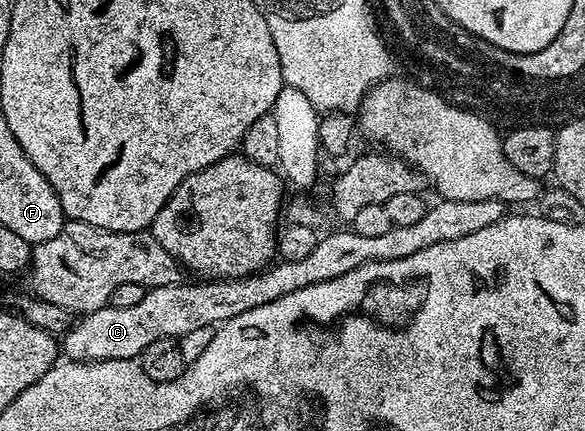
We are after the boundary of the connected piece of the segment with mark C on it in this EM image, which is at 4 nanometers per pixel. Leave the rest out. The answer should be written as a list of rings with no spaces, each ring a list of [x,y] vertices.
[[[439,199],[428,206],[425,217],[414,225],[392,227],[389,233],[378,237],[361,237],[361,233],[350,229],[339,229],[332,235],[324,234],[317,249],[312,249],[301,261],[279,261],[256,275],[246,275],[240,279],[211,279],[186,283],[180,281],[164,287],[144,290],[137,305],[124,307],[106,306],[96,311],[88,311],[61,336],[61,351],[68,360],[77,363],[96,363],[110,359],[138,360],[145,345],[161,339],[178,340],[180,336],[202,326],[216,326],[245,313],[257,309],[257,305],[269,305],[285,293],[305,289],[305,285],[336,279],[366,263],[393,261],[421,253],[429,245],[441,245],[441,241],[457,241],[457,237],[469,237],[488,225],[501,221],[505,205],[496,199],[489,201],[449,201]]]

